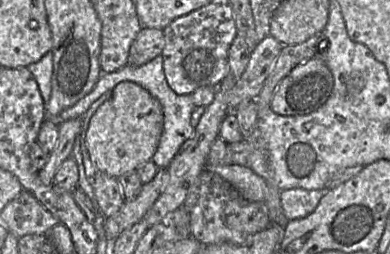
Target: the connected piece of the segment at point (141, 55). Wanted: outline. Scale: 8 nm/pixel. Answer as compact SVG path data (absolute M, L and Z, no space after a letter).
M142 27L130 46L127 65L141 66L148 63L161 54L164 44L163 30Z

